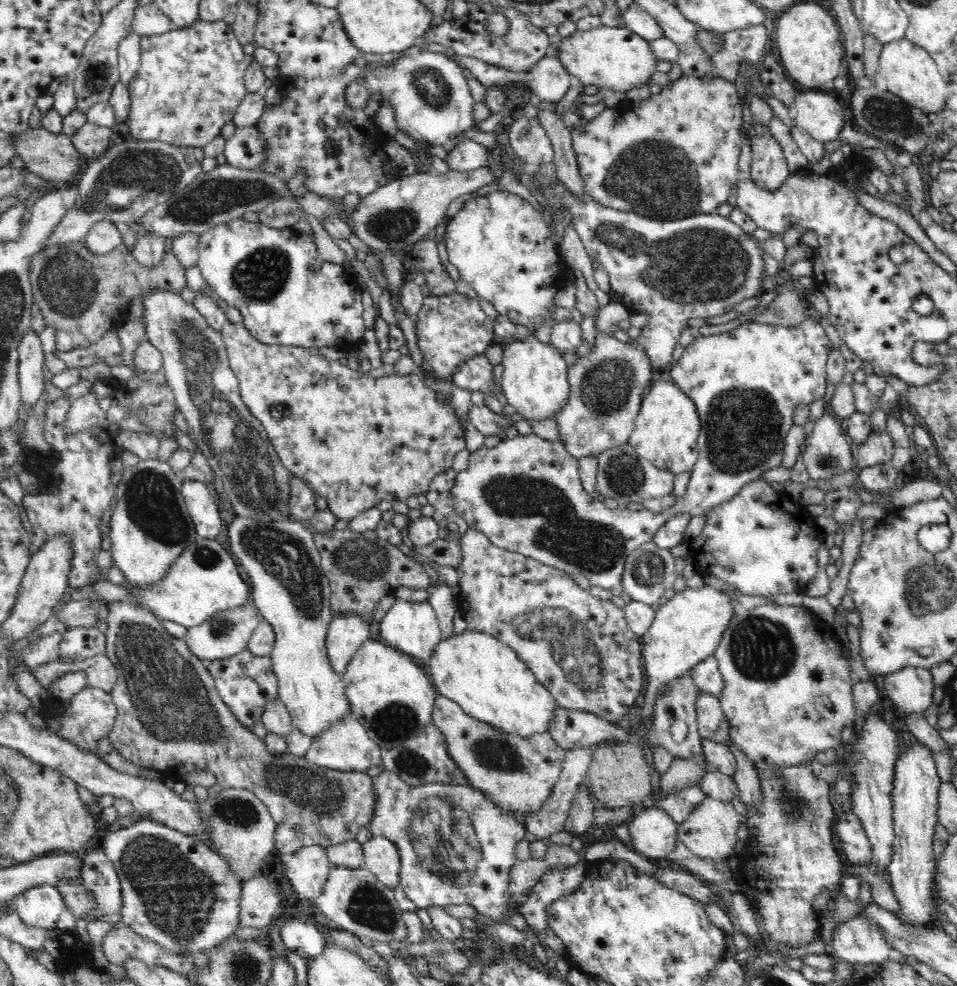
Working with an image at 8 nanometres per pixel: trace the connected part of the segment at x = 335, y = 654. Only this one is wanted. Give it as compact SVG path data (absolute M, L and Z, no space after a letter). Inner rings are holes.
M357 613L334 616L327 634L327 649L332 667L342 676L352 656L370 639L370 624Z

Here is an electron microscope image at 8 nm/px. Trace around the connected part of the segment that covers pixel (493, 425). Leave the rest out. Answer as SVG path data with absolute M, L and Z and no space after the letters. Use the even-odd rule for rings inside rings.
M474 404L469 420L485 437L502 436L501 440L504 440L506 430L510 428L510 420L514 422L513 426L517 426L520 417L511 409L497 413L490 410L486 404L482 407Z

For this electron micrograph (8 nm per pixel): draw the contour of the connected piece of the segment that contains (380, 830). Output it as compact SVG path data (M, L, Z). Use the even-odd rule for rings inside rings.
M383 768L374 777L377 794L376 812L368 825L374 836L385 836L396 843L401 856L399 885L404 894L417 908L448 906L448 904L472 904L479 914L495 921L510 920L511 894L508 891L508 876L514 864L515 848L524 839L525 825L514 819L514 815L486 798L478 787L447 785L440 783L412 786L404 782L395 772Z

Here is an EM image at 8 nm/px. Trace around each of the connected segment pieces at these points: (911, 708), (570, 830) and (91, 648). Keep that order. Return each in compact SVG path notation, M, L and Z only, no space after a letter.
M904 668L888 675L883 686L898 710L905 714L925 711L934 700L935 683L930 668Z
M581 785L576 797L571 802L571 806L566 810L566 818L562 824L562 830L570 836L578 836L593 828L595 823L595 810L592 809L592 803L588 799L586 787Z
M68 628L61 638L60 653L64 661L80 661L105 653L105 644L106 638L99 630Z

